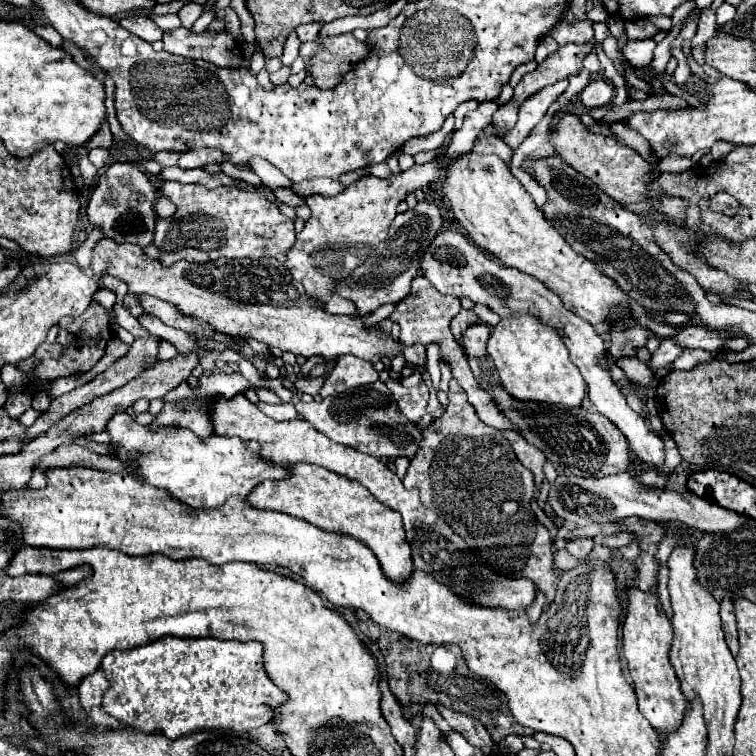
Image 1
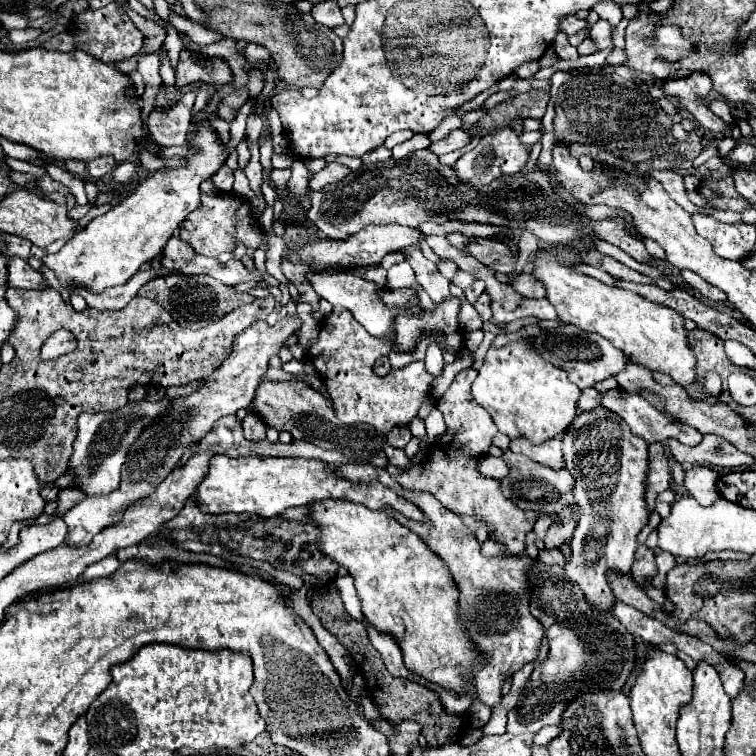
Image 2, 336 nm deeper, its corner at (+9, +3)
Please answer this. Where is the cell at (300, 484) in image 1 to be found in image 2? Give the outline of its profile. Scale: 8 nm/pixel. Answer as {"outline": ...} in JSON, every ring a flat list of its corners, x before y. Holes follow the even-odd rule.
{"outline":[[314,502,314,506,310,506,308,520,318,526,318,550,330,556,338,566,344,566,356,580,364,616,380,632,388,632,398,638,404,652,404,664,412,672,442,684,448,690,462,692,464,682,474,678,474,668,478,668,480,658,470,644,470,638,458,626,458,590,444,562,440,562,440,558,414,532,394,520,386,510,370,510,354,502]]}

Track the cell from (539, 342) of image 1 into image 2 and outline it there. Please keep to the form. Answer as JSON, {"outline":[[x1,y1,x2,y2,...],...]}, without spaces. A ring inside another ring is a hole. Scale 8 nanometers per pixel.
{"outline":[[522,338,502,348,492,346,486,352,478,378,472,384,472,396,490,412,498,430,508,438,524,436,534,444,540,444,548,438,560,436,576,418,580,390,568,380,566,372,546,362,538,350,530,346,530,338]]}

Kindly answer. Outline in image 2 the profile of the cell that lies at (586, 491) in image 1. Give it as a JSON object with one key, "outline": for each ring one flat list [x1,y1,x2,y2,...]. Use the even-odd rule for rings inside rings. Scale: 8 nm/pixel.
{"outline":[[514,452,504,454,504,462,510,468,510,476,504,478,502,492,506,498,514,500,520,508,524,510,534,510,534,512,548,512,548,514,558,514,564,506,570,506,574,502,574,478,572,474,562,468,562,470,550,470,548,466,542,466,540,462,532,462,526,456,518,456]]}

